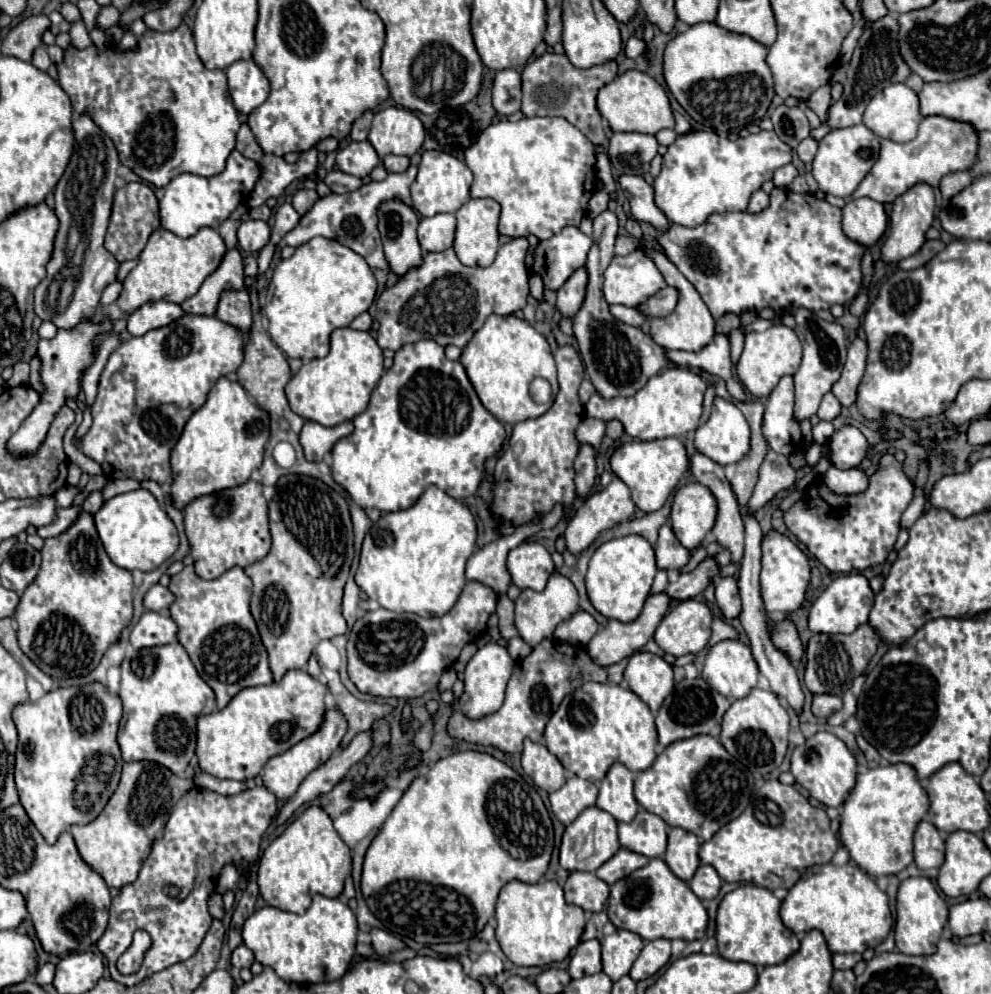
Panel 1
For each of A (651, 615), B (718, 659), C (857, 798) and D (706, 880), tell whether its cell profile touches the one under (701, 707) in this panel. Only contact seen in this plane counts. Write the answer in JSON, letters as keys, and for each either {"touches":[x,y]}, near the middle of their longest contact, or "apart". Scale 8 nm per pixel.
{"A":"apart","B":{"touches":[715,689]},"C":"apart","D":"apart"}

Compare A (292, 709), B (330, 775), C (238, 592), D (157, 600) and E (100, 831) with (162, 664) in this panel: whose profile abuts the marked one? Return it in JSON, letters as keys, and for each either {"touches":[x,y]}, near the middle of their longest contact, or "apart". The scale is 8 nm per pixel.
{"A":{"touches":[196,731]},"B":"apart","C":{"touches":[198,672]},"D":"apart","E":{"touches":[157,763]}}

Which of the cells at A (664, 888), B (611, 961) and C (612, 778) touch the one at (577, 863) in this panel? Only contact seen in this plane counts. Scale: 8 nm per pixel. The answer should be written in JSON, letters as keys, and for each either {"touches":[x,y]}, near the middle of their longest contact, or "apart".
{"A":"apart","B":"apart","C":{"touches":[608,813]}}

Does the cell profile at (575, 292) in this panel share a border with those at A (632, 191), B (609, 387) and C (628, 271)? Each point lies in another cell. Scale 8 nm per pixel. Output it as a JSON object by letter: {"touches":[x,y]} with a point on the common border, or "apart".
{"A":"apart","B":{"touches":[585,291]},"C":"apart"}

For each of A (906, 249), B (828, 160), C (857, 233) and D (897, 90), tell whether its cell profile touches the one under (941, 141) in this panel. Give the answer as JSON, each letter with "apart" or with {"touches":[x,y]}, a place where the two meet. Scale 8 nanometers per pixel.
{"A":{"touches":[914,185]},"B":{"touches":[869,171]},"C":{"touches":[867,197]},"D":{"touches":[905,141]}}

